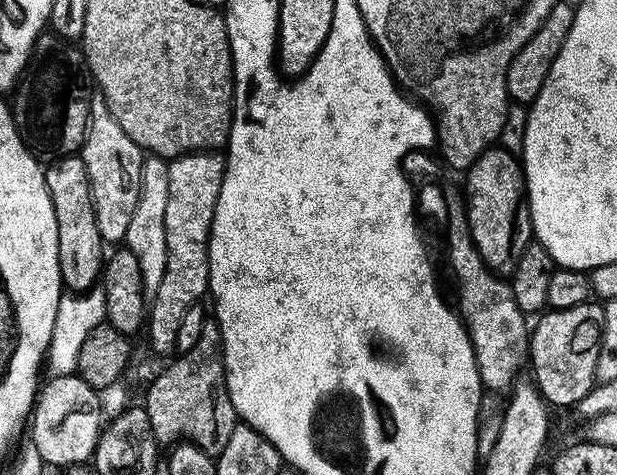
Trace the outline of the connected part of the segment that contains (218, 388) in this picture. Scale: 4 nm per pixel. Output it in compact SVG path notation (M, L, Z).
M207 322L196 347L181 353L170 363L152 380L144 401L148 422L152 422L159 445L189 442L216 458L224 446L228 446L228 438L232 438L240 424L226 381L226 353L222 350L221 328L217 323Z

